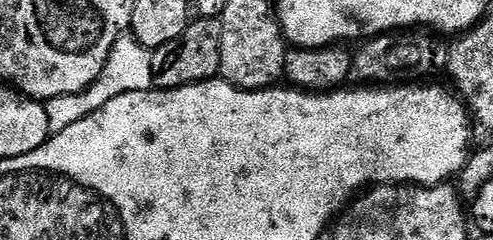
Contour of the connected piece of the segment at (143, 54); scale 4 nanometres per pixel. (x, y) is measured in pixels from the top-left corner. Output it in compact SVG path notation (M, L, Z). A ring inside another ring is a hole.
M125 33L110 53L108 64L104 67L99 81L94 86L88 88L82 95L67 95L66 97L49 99L44 103L48 114L49 132L61 131L74 125L74 121L82 121L82 117L90 117L90 113L102 109L102 105L106 105L106 101L110 101L114 97L149 90L153 86L151 69L152 56L149 48L140 46L131 34Z

